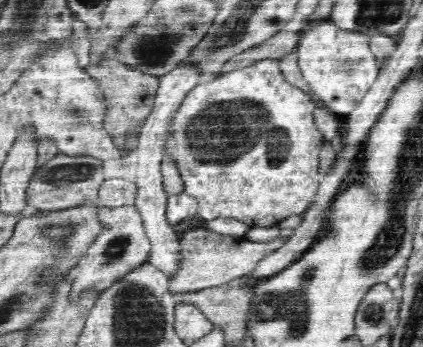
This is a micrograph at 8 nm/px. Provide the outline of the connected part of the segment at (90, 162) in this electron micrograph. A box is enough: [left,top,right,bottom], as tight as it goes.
[27,153,105,211]

